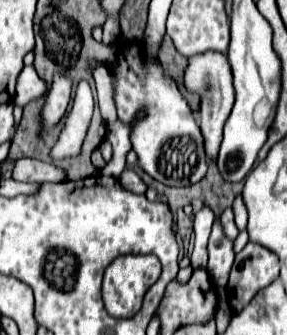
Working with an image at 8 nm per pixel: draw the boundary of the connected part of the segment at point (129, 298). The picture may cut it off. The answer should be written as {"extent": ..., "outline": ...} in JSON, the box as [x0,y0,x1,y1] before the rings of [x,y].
{"extent":[103,255,159,317],"outline":[[[123,255],[117,257],[105,271],[103,301],[111,317],[133,317],[143,303],[147,289],[159,279],[159,259],[155,255]]]}

